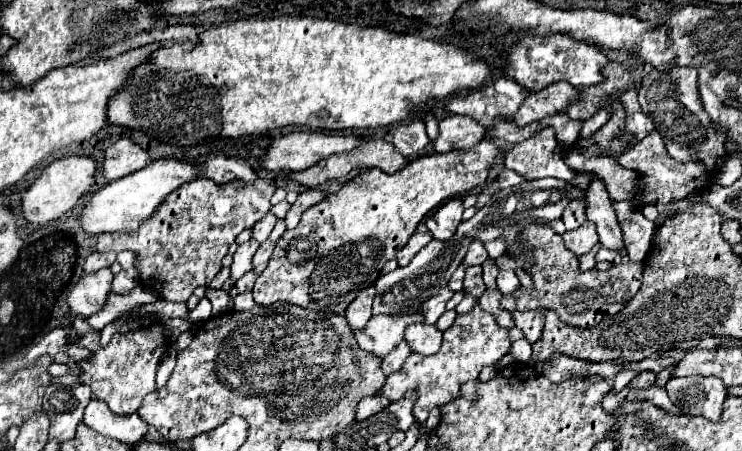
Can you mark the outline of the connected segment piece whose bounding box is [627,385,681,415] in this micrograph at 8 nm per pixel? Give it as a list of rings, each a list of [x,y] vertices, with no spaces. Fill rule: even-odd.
[[[653,385],[649,389],[633,389],[627,395],[627,401],[629,399],[633,399],[633,401],[651,401],[655,407],[659,407],[659,409],[671,413],[671,415],[681,415],[681,411],[675,405],[671,405],[671,399],[669,399],[667,391],[657,387],[657,385]]]

